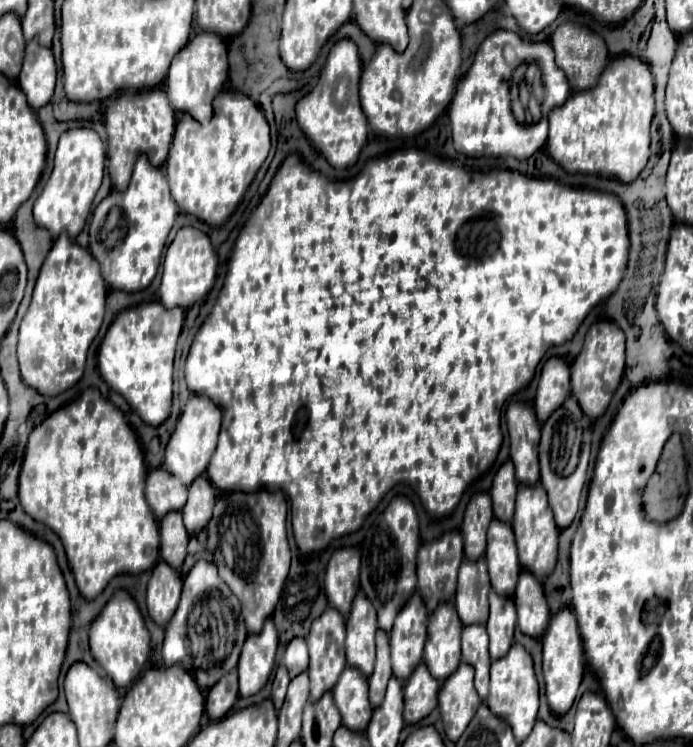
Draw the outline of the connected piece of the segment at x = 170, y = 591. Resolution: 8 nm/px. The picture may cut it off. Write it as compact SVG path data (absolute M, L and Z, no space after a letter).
M159 560L151 572L149 584L147 584L147 610L149 616L155 620L155 624L165 626L181 596L183 580L175 568L171 568L167 562Z

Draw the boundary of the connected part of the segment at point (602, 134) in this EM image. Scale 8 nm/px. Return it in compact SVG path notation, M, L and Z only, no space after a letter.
M635 56L613 58L599 76L597 86L573 92L563 106L557 106L549 112L547 150L551 158L557 164L561 164L569 174L585 172L585 174L599 174L605 178L619 178L623 182L635 180L635 176L639 176L639 172L647 164L647 148L651 142L649 126L653 114L655 114L655 100L653 100L653 76L649 66Z

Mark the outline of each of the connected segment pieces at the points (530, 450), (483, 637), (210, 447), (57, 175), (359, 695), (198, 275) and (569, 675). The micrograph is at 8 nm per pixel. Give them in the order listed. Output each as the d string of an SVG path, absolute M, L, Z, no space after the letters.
M511 402L505 410L505 418L517 480L523 484L535 484L539 480L537 446L541 422L537 420L535 410L523 402Z
M469 624L463 626L463 660L475 668L475 688L481 700L487 698L489 690L489 650L487 650L487 628L485 624Z
M191 394L191 398L187 400L187 406L181 412L181 416L173 428L173 434L165 446L163 466L171 474L179 476L179 480L183 480L183 484L191 484L191 480L195 480L195 476L199 476L199 472L205 472L205 468L209 464L209 458L217 444L219 426L221 426L221 408L215 406L203 394Z
M91 128L65 130L59 138L53 172L33 206L33 218L37 226L49 230L53 238L57 238L63 230L71 238L75 238L83 230L85 220L89 216L91 202L101 186L103 168L105 168L105 148L99 134Z
M347 666L343 676L339 676L333 692L333 700L341 712L343 726L351 730L365 730L371 720L371 702L369 702L369 684L361 670Z
M183 226L167 248L163 262L163 280L159 286L159 298L165 308L181 306L189 308L201 300L213 286L217 276L217 254L209 242L209 236L197 228Z
M561 608L557 614L553 614L543 634L543 676L551 710L557 714L565 714L577 696L583 676L583 642L571 608Z

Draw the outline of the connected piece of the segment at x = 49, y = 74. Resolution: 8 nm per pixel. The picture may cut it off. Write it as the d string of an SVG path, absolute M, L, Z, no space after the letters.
M29 40L25 48L25 62L17 82L23 88L31 108L37 110L51 100L55 80L57 80L57 68L51 48L41 46L37 40Z

